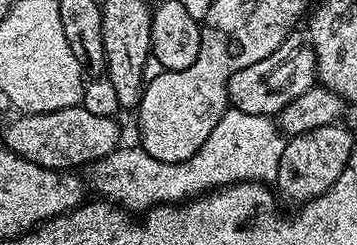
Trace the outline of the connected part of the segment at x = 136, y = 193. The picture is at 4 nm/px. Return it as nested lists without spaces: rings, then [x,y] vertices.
[[[233,108],[212,128],[212,136],[204,140],[202,147],[183,162],[161,162],[141,145],[119,145],[108,156],[90,163],[84,174],[99,190],[103,199],[131,212],[145,212],[153,206],[181,204],[191,198],[233,182],[261,182],[274,184],[278,181],[280,156],[284,156],[287,139],[279,123],[264,114],[249,114]]]

